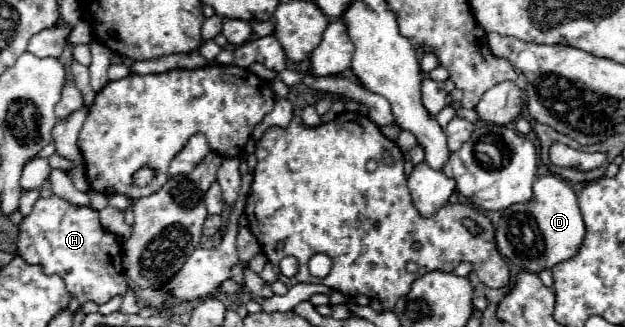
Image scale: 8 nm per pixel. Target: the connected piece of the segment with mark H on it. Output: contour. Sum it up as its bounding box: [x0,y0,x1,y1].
[18,196,126,304]

